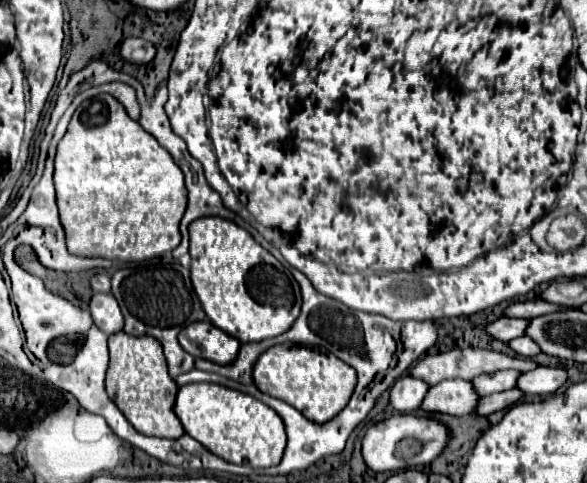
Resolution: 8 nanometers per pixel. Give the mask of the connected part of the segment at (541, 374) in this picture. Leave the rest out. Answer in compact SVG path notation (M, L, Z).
M536 367L534 371L522 373L518 387L530 395L550 395L558 391L568 379L568 373L560 367Z

